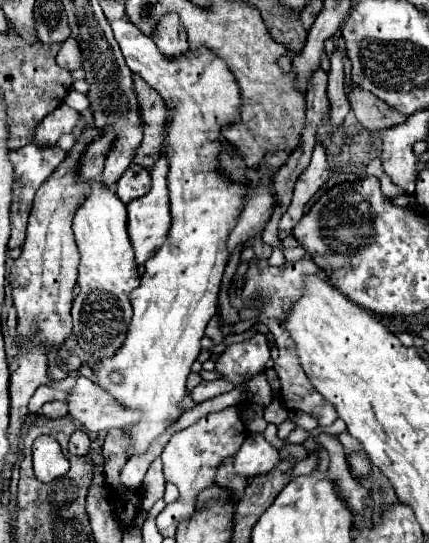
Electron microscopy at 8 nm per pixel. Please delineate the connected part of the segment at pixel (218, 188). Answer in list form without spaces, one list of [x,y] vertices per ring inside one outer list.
[[[119,19],[111,23],[115,39],[125,55],[125,61],[133,73],[143,77],[143,81],[155,89],[161,99],[171,109],[171,121],[167,127],[167,139],[161,147],[161,157],[169,161],[167,173],[167,189],[169,189],[169,205],[171,205],[171,229],[163,247],[147,261],[145,273],[141,277],[141,285],[131,293],[133,319],[129,325],[127,339],[119,353],[109,361],[91,361],[87,353],[77,347],[77,355],[95,369],[99,377],[99,385],[107,389],[115,399],[135,411],[141,411],[143,421],[131,427],[131,455],[141,455],[147,451],[149,443],[157,439],[167,427],[171,427],[179,413],[179,401],[187,395],[185,381],[191,373],[191,365],[201,351],[201,337],[205,335],[205,327],[211,317],[217,313],[217,295],[221,287],[221,277],[225,273],[225,265],[229,261],[227,237],[235,227],[243,205],[247,201],[249,187],[235,185],[229,181],[219,169],[219,151],[221,151],[221,129],[235,125],[241,113],[241,93],[233,73],[227,69],[227,63],[217,57],[211,49],[199,47],[189,49],[179,57],[165,57],[151,37],[145,37],[131,21]]]

